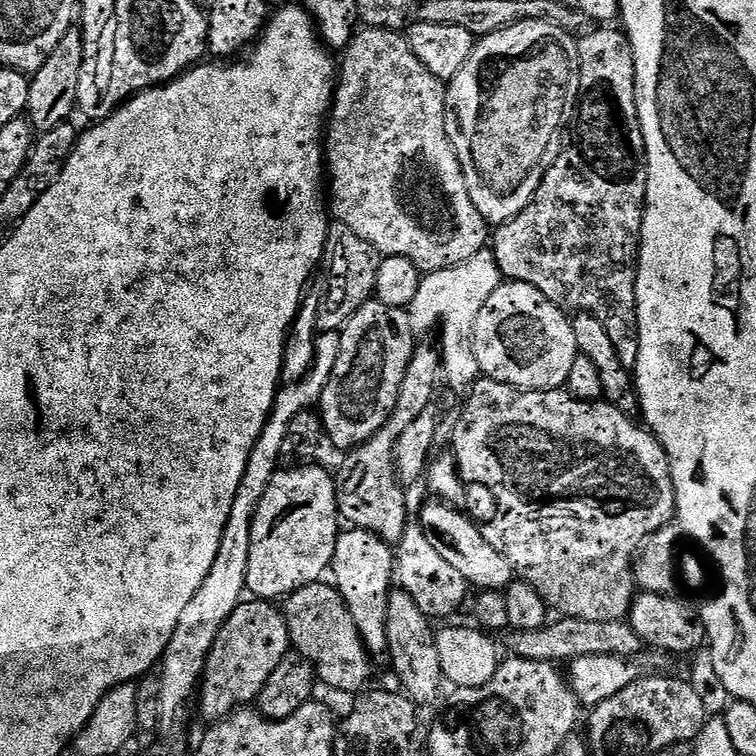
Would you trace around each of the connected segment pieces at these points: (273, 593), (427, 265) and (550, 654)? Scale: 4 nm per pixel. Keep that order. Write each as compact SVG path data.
M292 466L289 472L277 471L256 505L250 544L250 562L247 566L247 591L266 602L280 602L298 590L317 583L324 571L333 567L336 547L342 533L342 515L338 499L338 480L324 466Z
M368 28L361 36L359 33L353 39L347 52L348 65L345 68L343 65L342 73L339 75L334 103L330 109L330 119L326 124L326 164L330 171L330 208L335 219L337 216L344 223L343 227L347 231L370 242L384 256L405 256L415 264L419 264L424 270L452 268L455 264L464 264L470 258L481 255L485 251L484 246L487 240L488 243L490 240L490 228L488 232L490 224L474 195L474 184L470 179L461 145L454 135L454 124L450 119L450 92L445 81L439 80L431 69L421 62L415 50L408 44L407 35L400 32L391 32L385 28Z
M560 618L560 621L547 623L543 628L517 631L512 640L511 650L517 657L530 660L551 662L576 661L583 656L614 654L615 656L635 657L636 651L642 647L642 641L631 623L624 620L607 620L592 622L590 620L574 620Z

